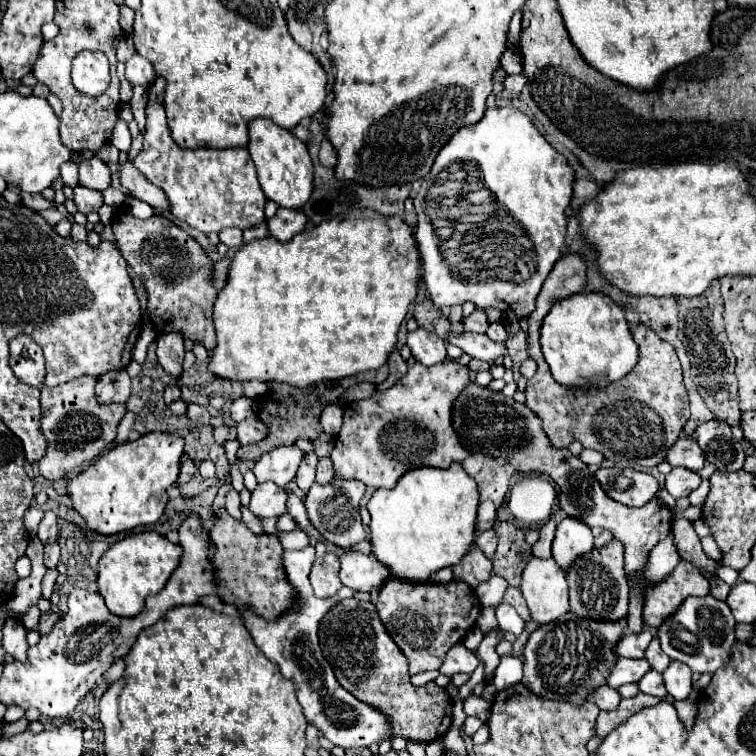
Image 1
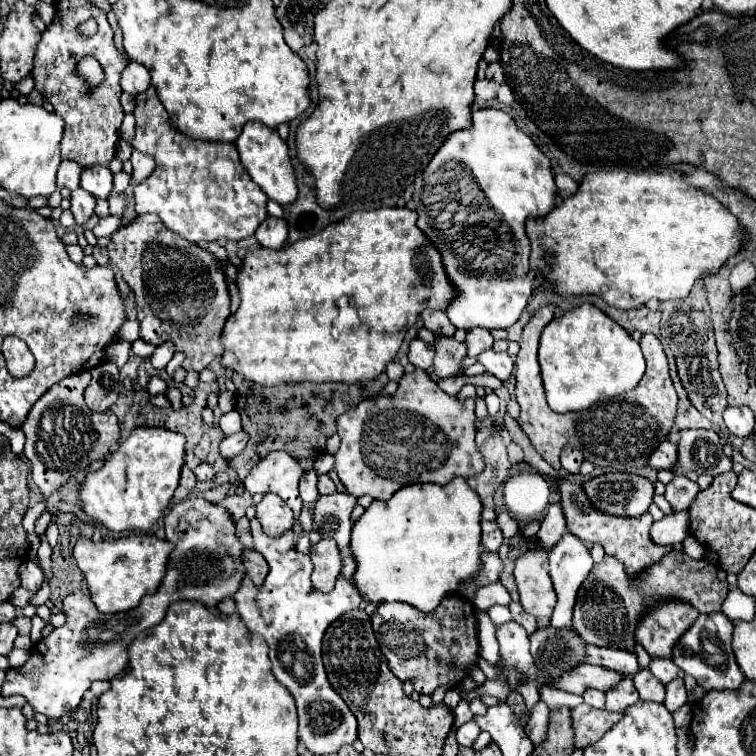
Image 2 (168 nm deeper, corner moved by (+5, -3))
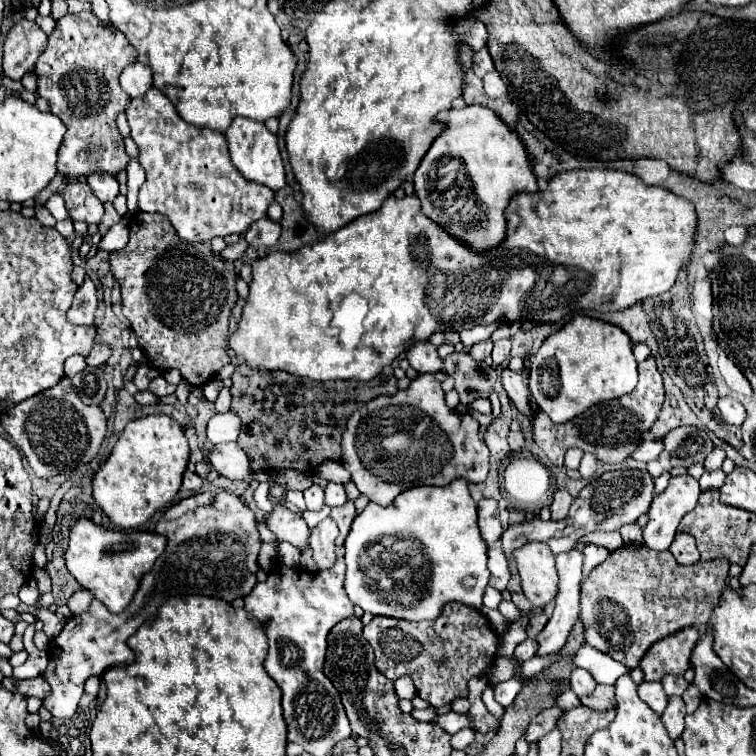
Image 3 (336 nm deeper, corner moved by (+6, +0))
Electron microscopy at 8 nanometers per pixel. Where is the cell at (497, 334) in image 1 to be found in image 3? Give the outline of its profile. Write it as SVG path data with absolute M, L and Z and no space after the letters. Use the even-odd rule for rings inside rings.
M500 339L494 342L492 350L492 360L496 366L504 364L510 358L511 340Z

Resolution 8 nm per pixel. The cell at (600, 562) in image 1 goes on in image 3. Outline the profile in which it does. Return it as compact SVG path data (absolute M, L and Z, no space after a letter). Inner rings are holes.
M624 544L622 548L610 552L610 556L592 570L588 580L582 582L580 618L586 622L586 644L610 654L610 658L624 664L628 670L638 668L642 656L654 642L688 626L696 626L700 630L708 626L714 602L718 602L722 590L726 588L728 568L730 562L726 562L726 558L716 558L712 562L700 560L698 564L682 566L674 562L674 556L668 550L656 552L644 544Z

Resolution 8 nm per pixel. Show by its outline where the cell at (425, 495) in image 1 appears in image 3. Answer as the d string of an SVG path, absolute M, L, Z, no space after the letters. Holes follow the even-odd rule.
M456 478L448 486L414 486L402 492L390 506L378 506L370 502L362 514L356 516L352 530L346 538L346 580L344 588L350 600L372 616L402 618L408 622L436 620L448 602L462 602L466 606L482 608L482 596L490 580L486 568L486 542L480 536L476 524L476 502L468 492L468 482ZM472 576L476 584L472 588L464 586L464 578Z

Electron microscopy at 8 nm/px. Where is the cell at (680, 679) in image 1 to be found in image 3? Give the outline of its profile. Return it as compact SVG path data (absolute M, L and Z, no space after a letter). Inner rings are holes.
M670 698L668 702L668 708L666 712L662 714L662 724L668 732L668 736L672 740L678 740L684 732L684 716L686 716L686 710L684 710L684 700L682 698Z

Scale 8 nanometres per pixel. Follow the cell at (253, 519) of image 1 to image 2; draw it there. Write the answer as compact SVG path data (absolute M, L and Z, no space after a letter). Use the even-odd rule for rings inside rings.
M251 519L251 535L255 549L267 559L269 575L263 587L255 589L253 581L243 581L233 595L237 613L253 635L259 635L269 645L269 659L273 663L273 675L285 685L297 699L299 713L299 739L315 755L337 753L343 745L357 741L357 719L345 705L345 701L329 685L323 661L321 639L325 629L339 615L357 609L363 597L345 579L339 579L331 593L319 593L311 587L311 561L307 553L293 547L293 531L283 533L279 539L263 533L257 519Z

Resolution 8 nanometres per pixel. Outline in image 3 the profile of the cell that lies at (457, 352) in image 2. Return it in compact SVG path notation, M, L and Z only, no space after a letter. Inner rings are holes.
M454 352L444 360L444 368L454 378L454 390L460 396L460 404L468 406L476 398L488 398L498 378L496 370L486 362L476 362L466 352Z

